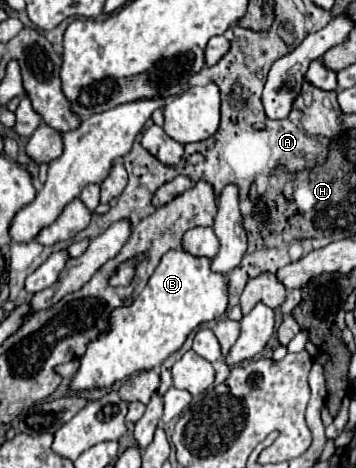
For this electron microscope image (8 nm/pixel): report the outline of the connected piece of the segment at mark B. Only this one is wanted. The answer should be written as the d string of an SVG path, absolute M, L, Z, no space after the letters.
M182 249L164 253L142 293L130 305L114 309L110 313L110 329L86 345L80 369L68 389L74 393L108 389L134 373L154 369L168 355L176 353L200 323L218 319L226 307L226 281L220 273L210 271L210 259L194 257Z

